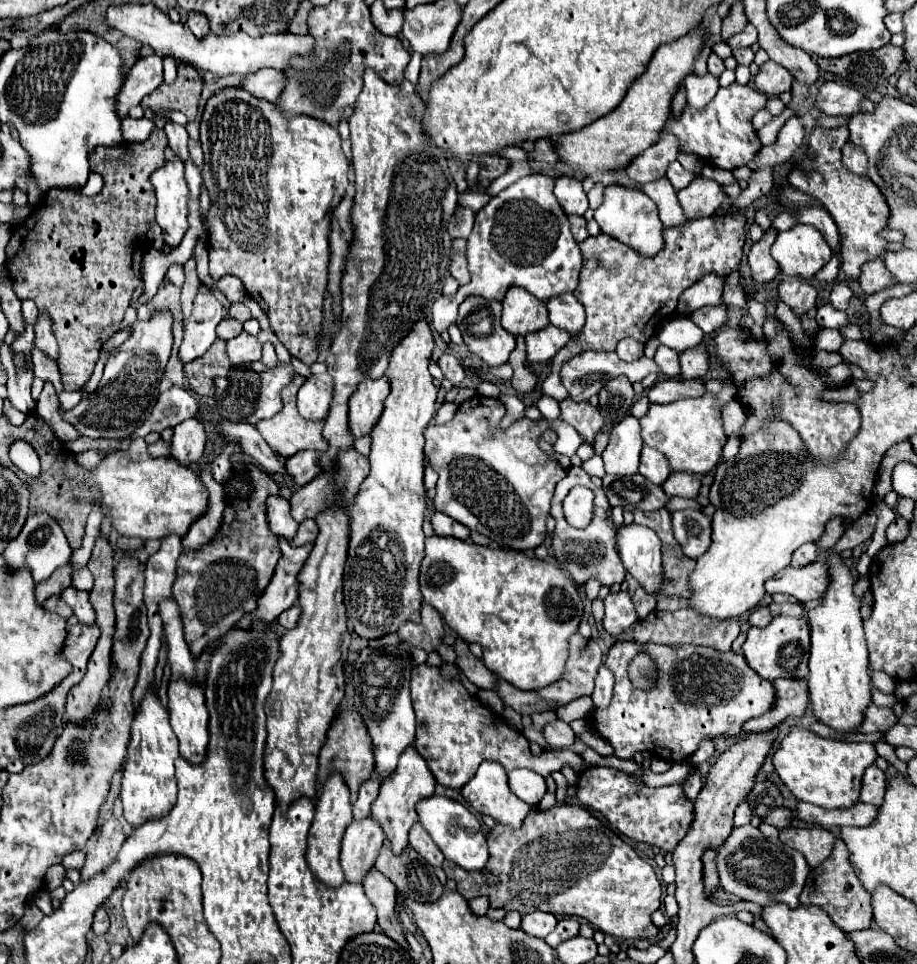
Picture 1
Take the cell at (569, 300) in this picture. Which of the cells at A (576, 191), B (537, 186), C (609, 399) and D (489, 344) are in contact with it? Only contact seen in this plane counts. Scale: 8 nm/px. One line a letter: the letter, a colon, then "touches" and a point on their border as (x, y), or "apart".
A: apart
B: touches (559, 294)
C: apart
D: apart

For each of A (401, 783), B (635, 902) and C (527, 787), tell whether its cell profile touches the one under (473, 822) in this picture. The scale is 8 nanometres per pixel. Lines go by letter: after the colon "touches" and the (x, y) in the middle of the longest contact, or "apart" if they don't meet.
A: touches (418, 803)
B: touches (461, 866)
C: apart

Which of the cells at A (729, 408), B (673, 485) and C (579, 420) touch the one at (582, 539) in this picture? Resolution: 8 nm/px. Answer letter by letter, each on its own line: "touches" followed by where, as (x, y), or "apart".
A: apart
B: apart
C: apart

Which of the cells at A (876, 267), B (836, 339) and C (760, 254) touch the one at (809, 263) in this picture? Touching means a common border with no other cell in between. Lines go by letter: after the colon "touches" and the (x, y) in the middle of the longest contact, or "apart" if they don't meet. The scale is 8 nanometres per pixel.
A: apart
B: apart
C: touches (772, 255)

